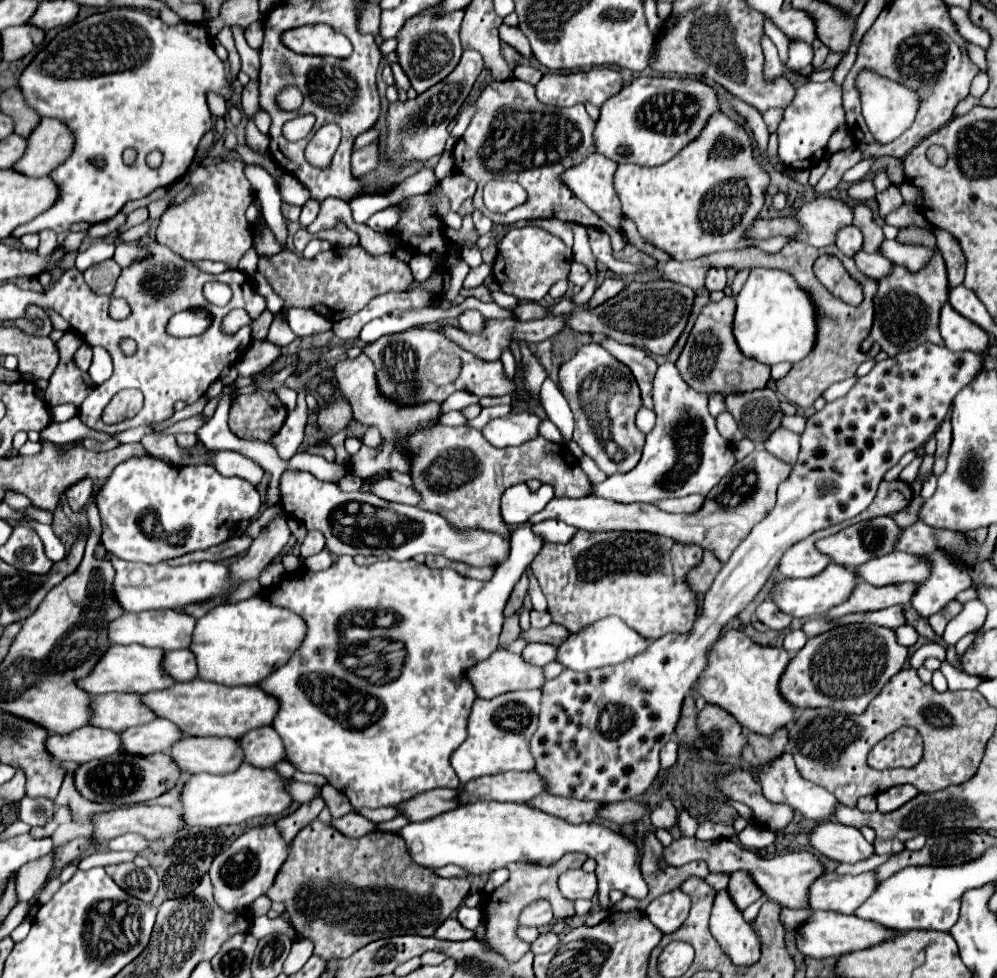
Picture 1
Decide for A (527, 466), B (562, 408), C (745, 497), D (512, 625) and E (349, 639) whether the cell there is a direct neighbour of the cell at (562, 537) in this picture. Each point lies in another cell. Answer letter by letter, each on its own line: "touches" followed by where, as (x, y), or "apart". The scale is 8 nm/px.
A: apart
B: apart
C: touches (559, 520)
D: apart
E: touches (538, 533)

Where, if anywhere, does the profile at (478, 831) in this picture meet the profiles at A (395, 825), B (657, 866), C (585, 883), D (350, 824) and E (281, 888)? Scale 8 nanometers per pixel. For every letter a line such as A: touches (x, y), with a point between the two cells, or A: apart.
A: touches (403, 827)
B: touches (644, 881)
C: touches (597, 881)
D: apart
E: touches (410, 854)

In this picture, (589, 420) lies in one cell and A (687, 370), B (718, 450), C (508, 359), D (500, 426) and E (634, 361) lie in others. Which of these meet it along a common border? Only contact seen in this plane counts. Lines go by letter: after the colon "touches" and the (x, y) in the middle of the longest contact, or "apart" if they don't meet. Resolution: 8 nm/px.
A: apart
B: touches (636, 464)
C: apart
D: apart
E: touches (626, 367)

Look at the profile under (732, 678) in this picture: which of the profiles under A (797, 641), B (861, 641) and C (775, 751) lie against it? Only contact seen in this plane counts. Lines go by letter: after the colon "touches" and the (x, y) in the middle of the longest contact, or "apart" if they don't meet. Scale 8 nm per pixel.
A: touches (787, 651)
B: touches (778, 685)
C: touches (766, 735)

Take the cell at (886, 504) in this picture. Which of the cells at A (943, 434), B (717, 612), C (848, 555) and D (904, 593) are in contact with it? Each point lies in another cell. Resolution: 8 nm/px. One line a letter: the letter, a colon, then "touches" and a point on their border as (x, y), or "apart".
A: apart
B: touches (875, 495)
C: touches (881, 515)
D: apart

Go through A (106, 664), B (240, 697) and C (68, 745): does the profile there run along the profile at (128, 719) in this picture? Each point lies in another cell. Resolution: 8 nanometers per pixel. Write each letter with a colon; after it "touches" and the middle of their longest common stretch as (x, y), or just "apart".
A: touches (117, 692)
B: touches (148, 706)
C: touches (104, 727)

